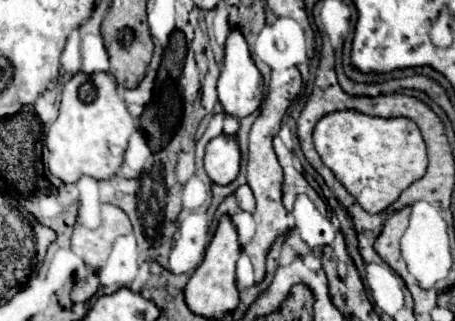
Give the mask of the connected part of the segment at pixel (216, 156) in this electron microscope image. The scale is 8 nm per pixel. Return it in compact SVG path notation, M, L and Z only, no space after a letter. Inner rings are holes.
M216 136L206 146L204 170L214 184L230 184L236 180L240 170L240 148L238 142L230 136Z

